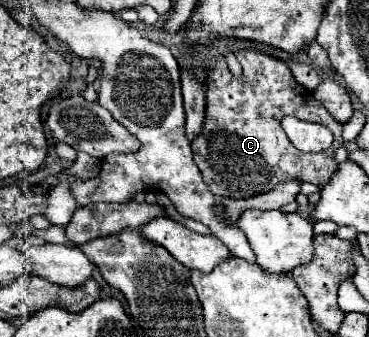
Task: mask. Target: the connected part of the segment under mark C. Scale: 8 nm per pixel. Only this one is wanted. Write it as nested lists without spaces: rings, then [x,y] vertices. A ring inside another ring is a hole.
[[[242,51],[236,57],[244,69],[240,79],[228,71],[224,57],[214,59],[210,87],[206,91],[206,121],[200,137],[192,141],[194,163],[198,165],[208,189],[218,197],[248,199],[270,191],[274,185],[288,179],[324,187],[338,169],[334,151],[344,143],[342,125],[312,97],[312,93],[296,83],[284,61],[254,51]],[[284,115],[326,125],[334,133],[332,147],[320,153],[298,151],[280,127]]]

